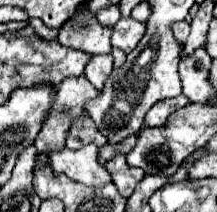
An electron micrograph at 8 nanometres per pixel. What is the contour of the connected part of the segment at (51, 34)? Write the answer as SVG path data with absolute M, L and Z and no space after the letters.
M28 18L28 24L38 32L38 36L42 36L44 40L56 40L58 36L58 28L46 28L44 24L42 24L42 20L34 20L34 18Z

